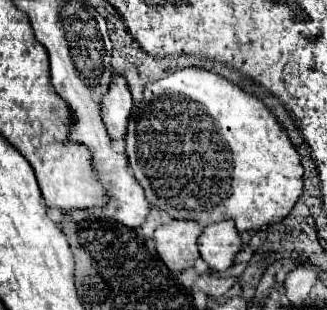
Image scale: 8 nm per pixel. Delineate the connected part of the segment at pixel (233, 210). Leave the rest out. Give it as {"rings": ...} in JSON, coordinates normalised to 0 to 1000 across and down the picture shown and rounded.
{"rings":[[[560,219],[560,226],[541,226],[480,265],[462,265],[443,277],[443,303],[437,303],[437,335],[413,348],[407,374],[401,374],[401,394],[394,394],[394,419],[388,419],[388,510],[394,510],[394,529],[413,555],[413,574],[419,587],[437,600],[443,613],[443,632],[450,645],[511,684],[523,703],[541,703],[541,710],[590,710],[615,729],[633,729],[633,723],[651,723],[651,716],[676,716],[676,710],[719,710],[725,723],[725,742],[731,755],[743,748],[786,748],[810,729],[829,729],[853,710],[865,710],[890,671],[902,665],[902,652],[914,645],[920,619],[927,619],[927,535],[920,535],[920,510],[902,484],[902,471],[890,465],[890,452],[878,445],[878,432],[865,426],[865,413],[853,406],[853,394],[841,387],[841,374],[804,342],[804,329],[792,329],[780,310],[743,297],[731,277],[706,271],[700,258],[651,239],[651,232],[633,232],[621,219]]]}

